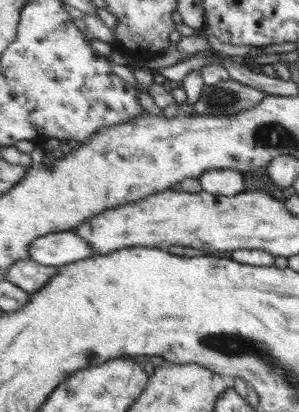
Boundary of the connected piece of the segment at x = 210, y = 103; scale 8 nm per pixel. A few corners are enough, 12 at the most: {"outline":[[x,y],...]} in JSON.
{"outline":[[229,78],[203,85],[194,114],[227,117],[266,96]]}

